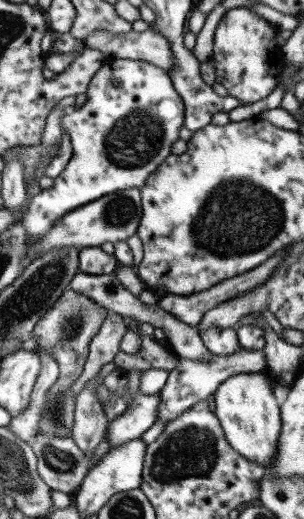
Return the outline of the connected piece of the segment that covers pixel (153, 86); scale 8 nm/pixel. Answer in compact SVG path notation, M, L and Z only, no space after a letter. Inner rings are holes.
M109 58L108 60L104 60L102 68L95 72L91 77L91 80L87 86L85 98L87 99L85 99L85 103L83 103L83 106L79 110L74 110L71 114L64 115L59 120L60 128L63 128L63 130L67 132L67 135L70 138L69 142L71 142L71 149L73 150L67 164L64 169L53 179L53 185L49 188L45 188L44 190L40 190L36 194L33 194L27 205L27 212L21 218L21 221L23 221L23 227L25 227L25 233L27 233L25 247L29 247L29 249L33 249L33 247L39 243L41 235L45 235L45 231L47 231L47 229L51 229L51 227L53 227L53 223L61 219L65 213L77 210L77 207L82 207L87 203L95 201L95 199L99 199L102 195L113 193L114 191L124 190L127 188L140 189L140 187L143 186L145 179L147 179L149 174L153 173L153 170L155 170L157 165L159 165L159 162L163 161L170 154L171 144L173 144L175 140L179 139L177 135L178 130L181 128L184 120L184 106L182 100L173 90L168 73L166 73L164 69L153 66L151 63L125 58ZM112 79L117 80L117 86L111 85L110 82Z

